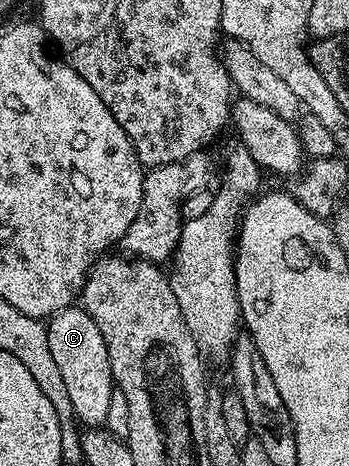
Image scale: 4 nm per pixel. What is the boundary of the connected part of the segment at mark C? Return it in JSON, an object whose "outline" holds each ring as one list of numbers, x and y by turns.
{"outline":[[80,305,68,306,48,319,47,344,51,348,55,368,59,368,59,376,63,376,67,397,71,399,73,415,78,423,85,428,104,427,115,383,111,356,107,356,107,344,103,341,103,332,99,332,99,324,95,324]]}

